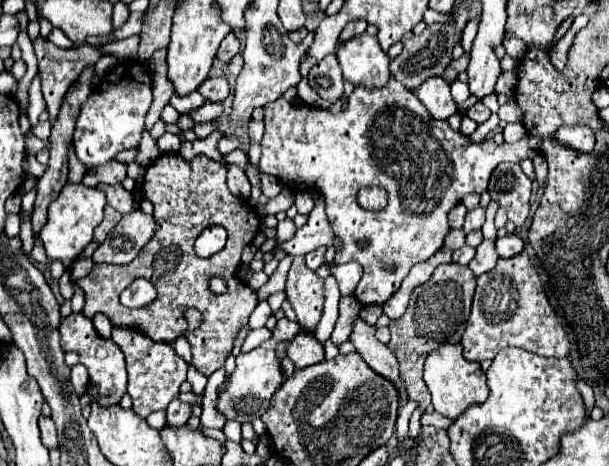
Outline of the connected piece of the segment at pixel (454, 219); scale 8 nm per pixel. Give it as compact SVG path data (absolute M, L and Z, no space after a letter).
M457 204L457 206L449 212L449 224L451 224L451 228L461 228L465 214L467 214L465 206L463 206L463 204Z

